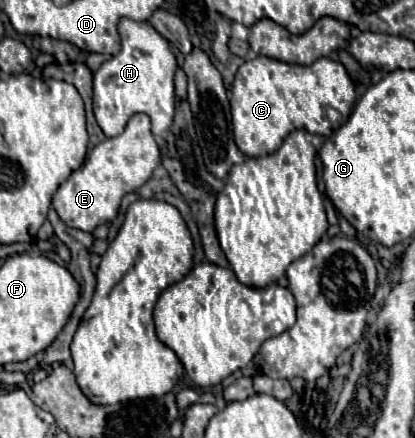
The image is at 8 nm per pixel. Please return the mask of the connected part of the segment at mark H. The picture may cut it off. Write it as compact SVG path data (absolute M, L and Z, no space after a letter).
M119 19L121 51L101 65L93 75L93 113L107 137L123 133L127 121L135 113L151 117L153 135L161 135L173 123L175 113L175 87L173 75L177 59L167 39L163 39L151 25L133 19Z

